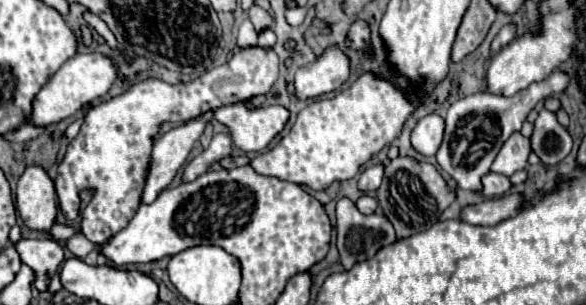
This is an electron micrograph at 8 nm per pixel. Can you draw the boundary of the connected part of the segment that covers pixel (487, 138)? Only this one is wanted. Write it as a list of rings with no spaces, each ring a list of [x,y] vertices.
[[[551,73],[547,79],[539,83],[531,83],[525,91],[519,91],[515,97],[499,97],[489,93],[475,93],[471,97],[463,97],[455,101],[445,117],[445,137],[437,151],[437,163],[441,169],[455,181],[459,189],[481,191],[481,179],[489,173],[491,161],[497,157],[499,149],[507,141],[507,137],[521,129],[529,111],[543,99],[553,93],[561,93],[567,87],[567,77],[563,73]]]

